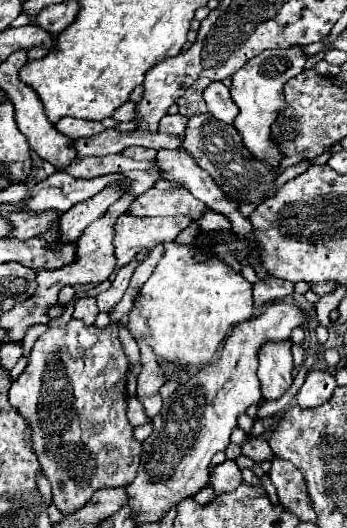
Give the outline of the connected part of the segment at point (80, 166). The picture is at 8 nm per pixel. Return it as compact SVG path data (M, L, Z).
M105 155L105 157L87 157L87 159L75 159L69 167L57 169L67 175L79 177L79 179L95 179L99 175L111 175L111 173L127 173L133 169L151 169L155 167L155 161L133 161L125 155Z

